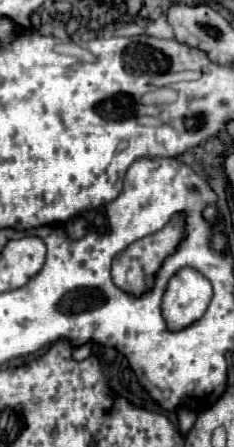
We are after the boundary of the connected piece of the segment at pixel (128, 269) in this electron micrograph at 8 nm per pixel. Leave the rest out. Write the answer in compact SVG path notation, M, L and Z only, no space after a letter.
M178 213L176 217L172 217L172 221L164 229L152 233L150 237L142 237L140 241L134 241L126 251L122 251L120 255L114 257L114 263L112 263L112 279L114 279L114 283L122 291L126 291L130 295L136 295L136 297L146 293L146 291L150 291L152 285L154 285L156 273L160 271L160 265L164 263L166 257L176 253L176 249L180 247L180 241L184 241L182 239L184 235L186 235L186 221L184 221L184 215Z

